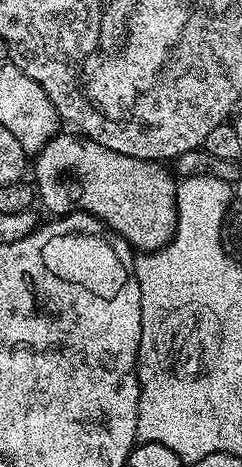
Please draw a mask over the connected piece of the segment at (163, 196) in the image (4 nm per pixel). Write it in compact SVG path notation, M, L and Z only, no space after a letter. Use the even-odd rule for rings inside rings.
M67 131L57 132L56 136L48 141L40 148L40 152L35 154L34 161L36 161L36 181L34 180L34 188L39 204L45 205L49 209L49 214L63 215L65 213L71 213L73 211L79 211L82 213L93 213L103 225L107 228L113 229L119 237L126 239L129 246L136 251L155 251L162 248L167 241L172 240L172 232L176 230L176 187L178 184L177 178L173 176L171 172L168 173L163 164L159 161L143 161L142 159L134 159L130 155L118 155L114 151L110 151L106 147L102 147L98 143L94 143L89 137L83 135L77 135L75 132Z

